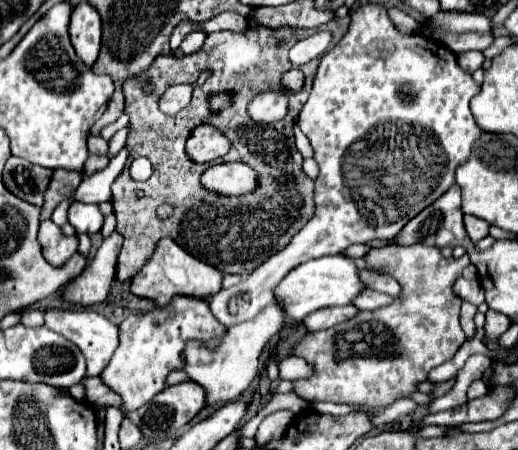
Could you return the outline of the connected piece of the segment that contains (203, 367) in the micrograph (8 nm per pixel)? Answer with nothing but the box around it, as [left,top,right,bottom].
[183,299,287,407]

